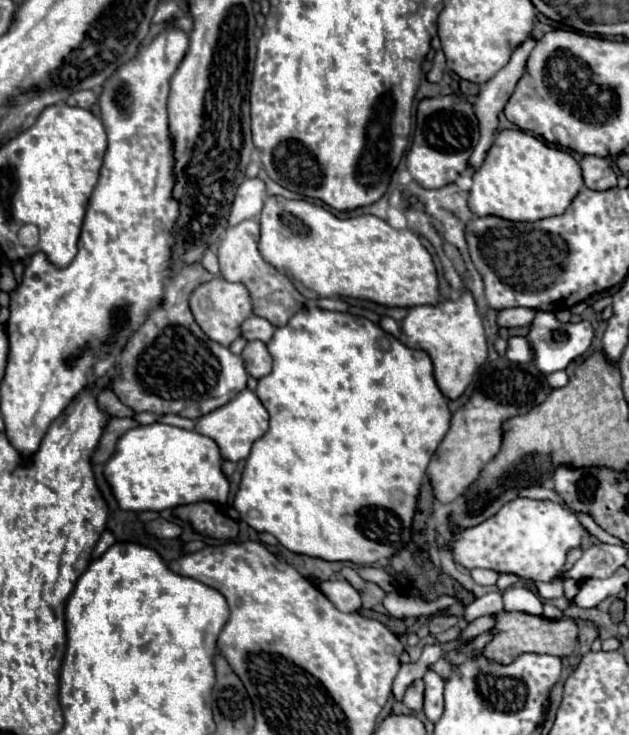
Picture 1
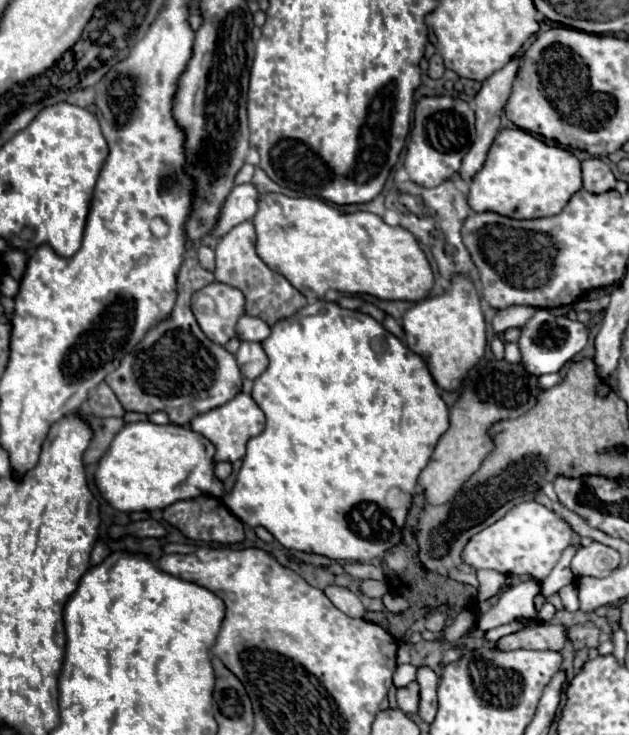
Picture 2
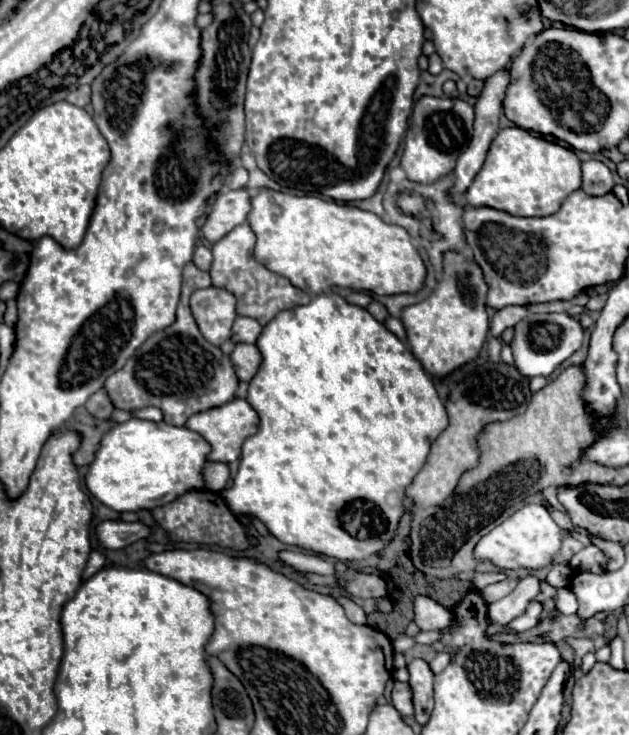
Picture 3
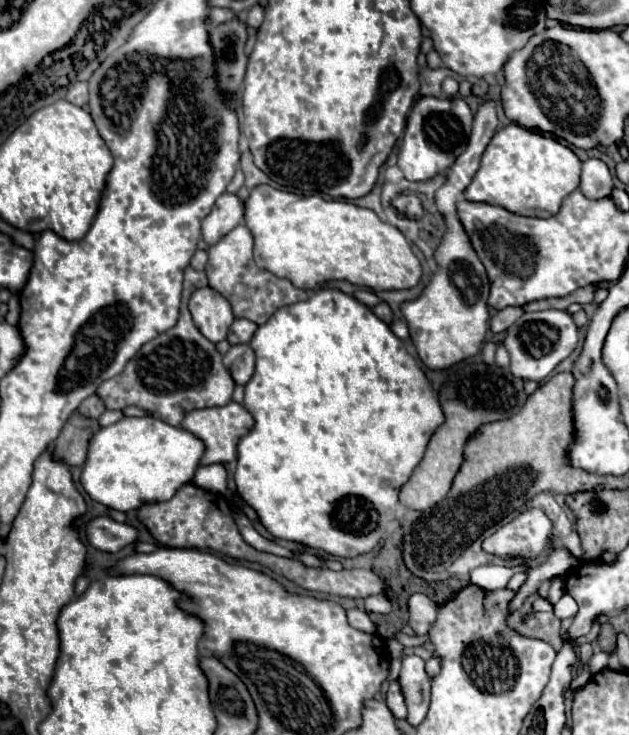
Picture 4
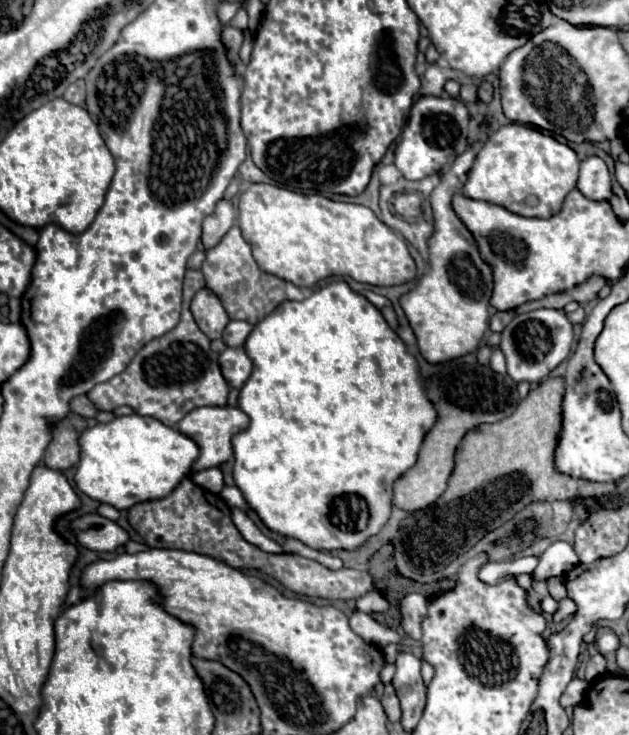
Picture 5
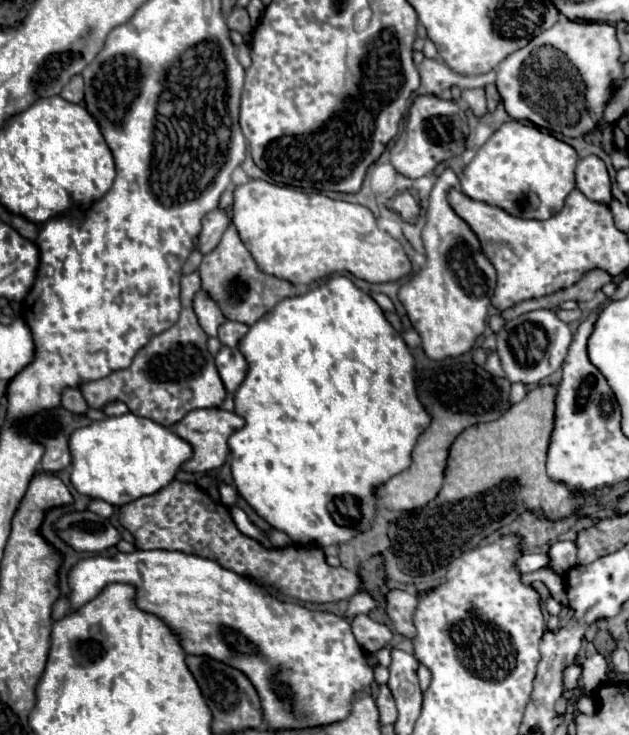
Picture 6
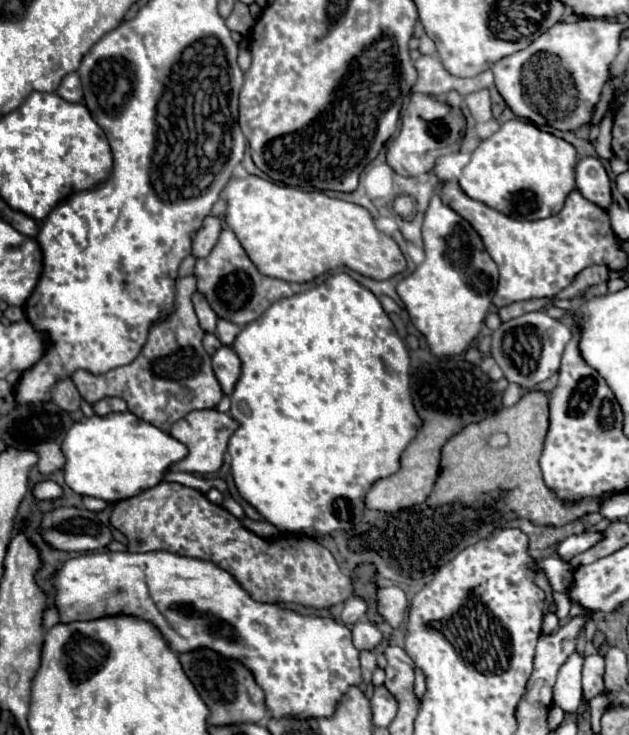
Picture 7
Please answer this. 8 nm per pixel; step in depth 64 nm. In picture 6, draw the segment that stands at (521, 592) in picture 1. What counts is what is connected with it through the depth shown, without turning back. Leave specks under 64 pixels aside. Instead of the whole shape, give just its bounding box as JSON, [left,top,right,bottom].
[548,542,576,574]

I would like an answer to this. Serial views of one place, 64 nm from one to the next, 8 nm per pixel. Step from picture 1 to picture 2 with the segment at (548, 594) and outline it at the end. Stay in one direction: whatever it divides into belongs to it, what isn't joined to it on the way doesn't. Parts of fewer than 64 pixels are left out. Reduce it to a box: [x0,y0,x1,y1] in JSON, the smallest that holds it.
[534,546,576,611]

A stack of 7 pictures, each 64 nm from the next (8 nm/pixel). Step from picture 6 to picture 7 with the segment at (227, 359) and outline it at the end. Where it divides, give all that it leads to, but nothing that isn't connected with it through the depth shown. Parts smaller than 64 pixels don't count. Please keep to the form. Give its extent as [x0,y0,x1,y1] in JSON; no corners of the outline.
[212,346,242,394]

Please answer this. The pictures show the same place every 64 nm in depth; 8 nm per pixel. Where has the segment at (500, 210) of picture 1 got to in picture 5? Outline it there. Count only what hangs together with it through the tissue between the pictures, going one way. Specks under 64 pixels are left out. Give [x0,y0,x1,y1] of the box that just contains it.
[462,124,580,218]

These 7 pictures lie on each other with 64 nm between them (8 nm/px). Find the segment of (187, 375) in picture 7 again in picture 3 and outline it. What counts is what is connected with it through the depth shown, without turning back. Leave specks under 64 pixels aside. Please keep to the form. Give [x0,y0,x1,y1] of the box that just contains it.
[104,262,238,426]

